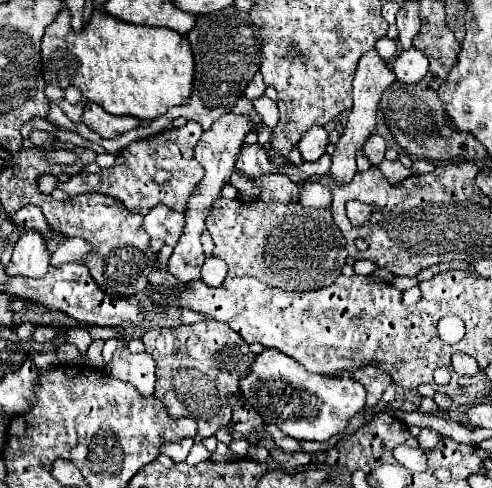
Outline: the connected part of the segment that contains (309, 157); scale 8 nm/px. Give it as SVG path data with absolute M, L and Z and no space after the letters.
M324 127L308 129L298 141L298 149L304 161L318 161L328 145L328 131Z

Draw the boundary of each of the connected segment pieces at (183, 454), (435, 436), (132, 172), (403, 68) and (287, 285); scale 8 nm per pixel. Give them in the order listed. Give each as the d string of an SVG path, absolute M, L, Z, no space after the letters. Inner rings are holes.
M186 438L181 442L166 443L166 445L161 446L160 451L178 463L178 461L184 461L184 459L188 457L190 447L192 447L193 444L194 440L192 438Z
M428 427L422 429L420 435L418 435L418 443L420 443L420 447L426 449L426 451L432 449L440 439L442 439L442 435L440 435L436 429L428 429Z
M188 121L180 129L168 129L162 133L156 133L148 139L133 141L116 155L114 167L104 169L97 174L82 172L70 177L66 183L60 183L60 189L68 195L80 195L80 193L102 193L102 195L114 195L128 211L146 215L156 205L166 205L172 211L184 211L186 201L190 193L194 191L194 185L202 181L204 169L194 159L194 145L198 143L198 137L202 135L202 127L194 121ZM166 169L172 173L172 179L164 185L154 183L154 173Z
M410 47L394 57L392 71L402 83L418 83L428 73L428 59L422 55L422 51Z
M218 199L206 215L206 227L216 245L214 257L226 261L228 265L228 277L256 277L262 283L282 291L302 293L324 289L336 281L348 259L344 235L334 225L330 209L306 209L300 203L264 203L260 199L250 203L240 203L238 199Z

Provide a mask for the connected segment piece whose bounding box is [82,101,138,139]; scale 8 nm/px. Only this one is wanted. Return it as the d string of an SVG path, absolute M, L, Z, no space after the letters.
M92 101L86 103L86 109L82 113L82 123L86 123L92 131L96 131L104 139L114 139L114 137L138 127L138 119L110 115L100 105L94 105Z

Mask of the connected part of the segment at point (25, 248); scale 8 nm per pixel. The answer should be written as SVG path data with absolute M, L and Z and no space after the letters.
M26 231L16 247L10 263L6 265L8 277L44 277L50 267L50 255L46 251L46 243L42 241L40 233Z

